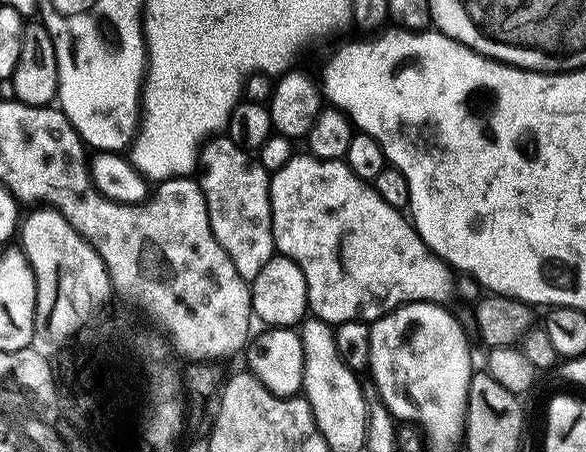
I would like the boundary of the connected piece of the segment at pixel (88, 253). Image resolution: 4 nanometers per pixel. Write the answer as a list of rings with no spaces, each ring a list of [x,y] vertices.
[[[53,206],[35,208],[38,209],[28,213],[26,221],[22,224],[20,247],[34,268],[34,276],[38,279],[39,289],[54,288],[54,305],[50,308],[50,332],[56,339],[62,340],[65,336],[80,331],[85,326],[86,319],[93,314],[94,307],[102,303],[109,290],[112,290],[110,271],[104,266],[97,250],[70,225],[62,211]]]

